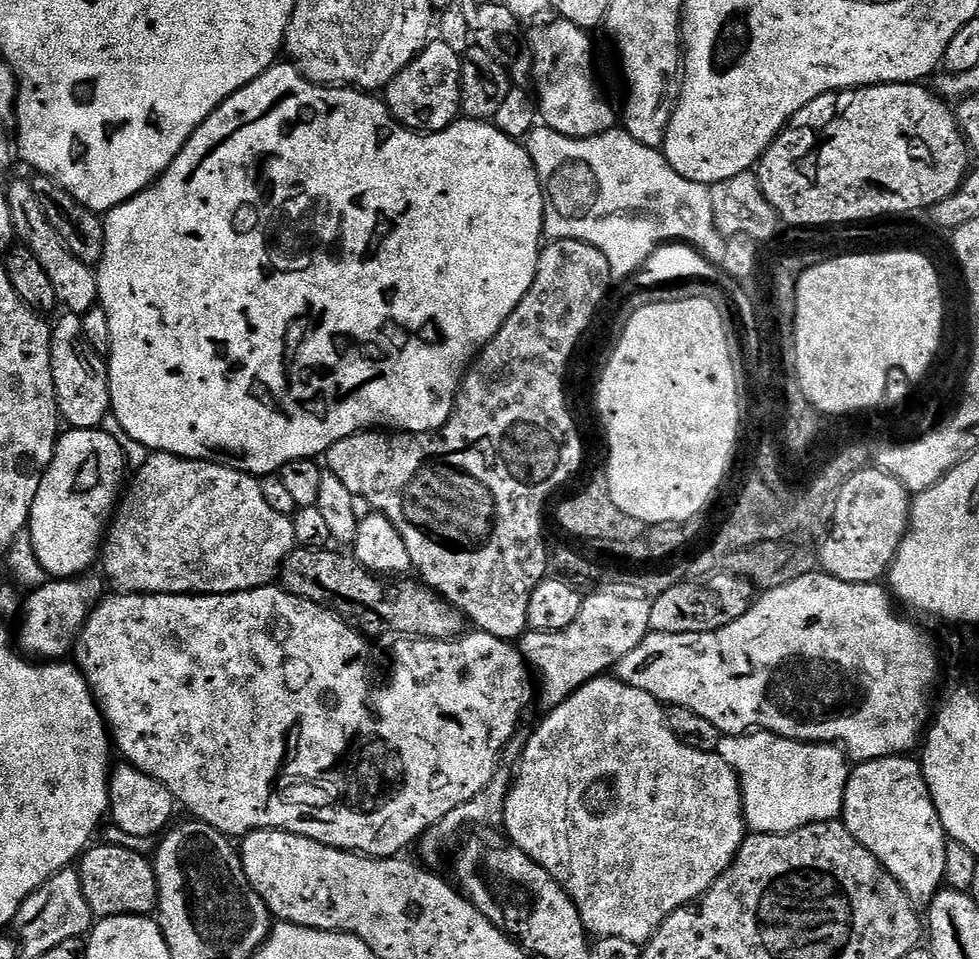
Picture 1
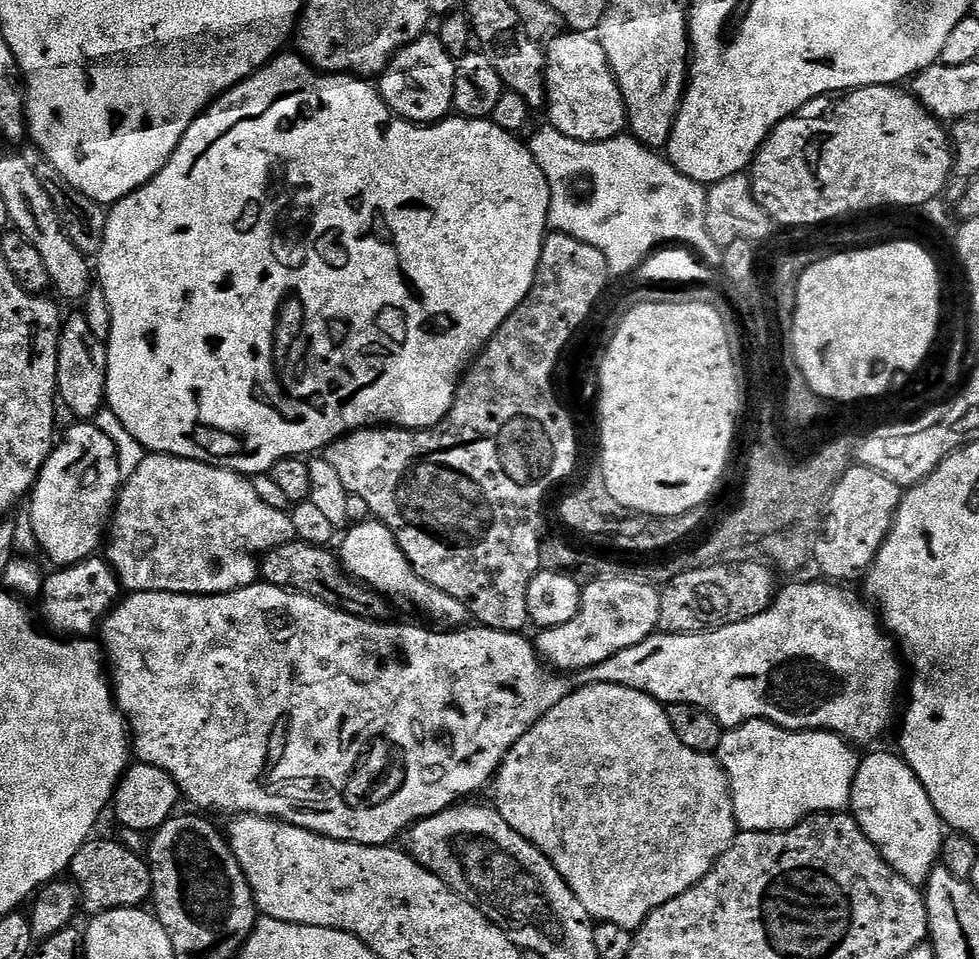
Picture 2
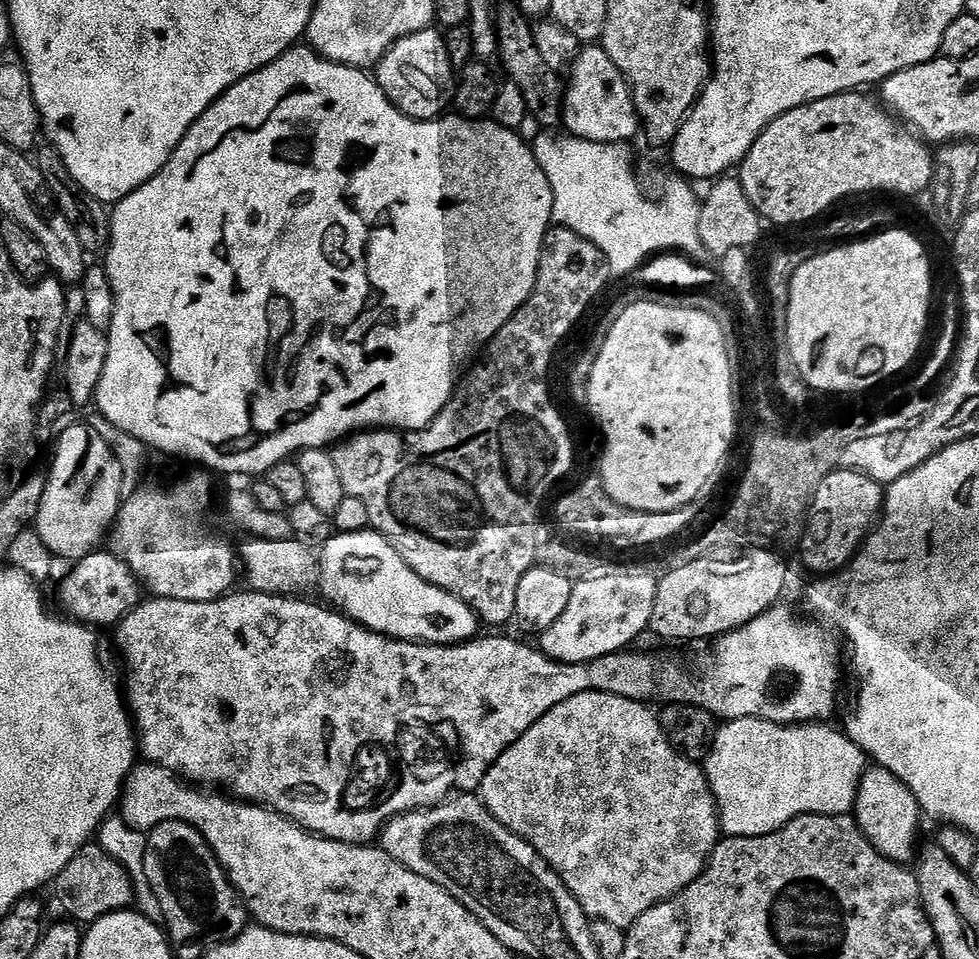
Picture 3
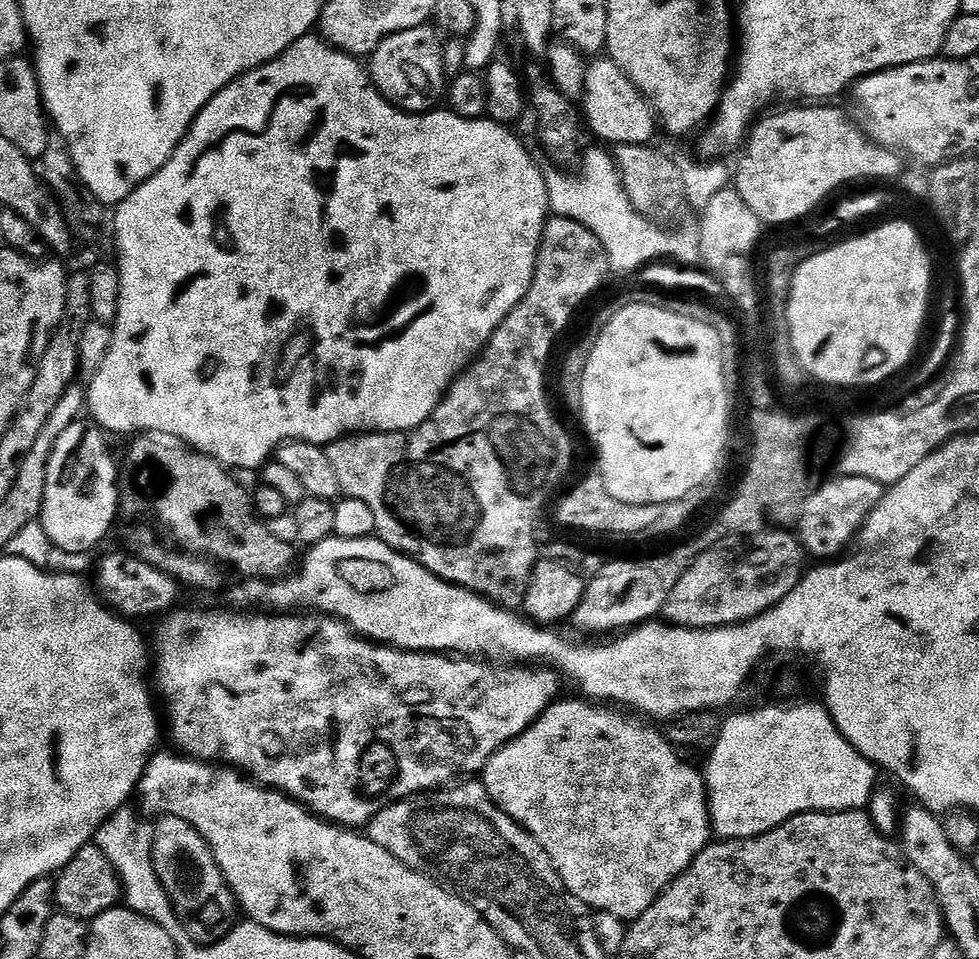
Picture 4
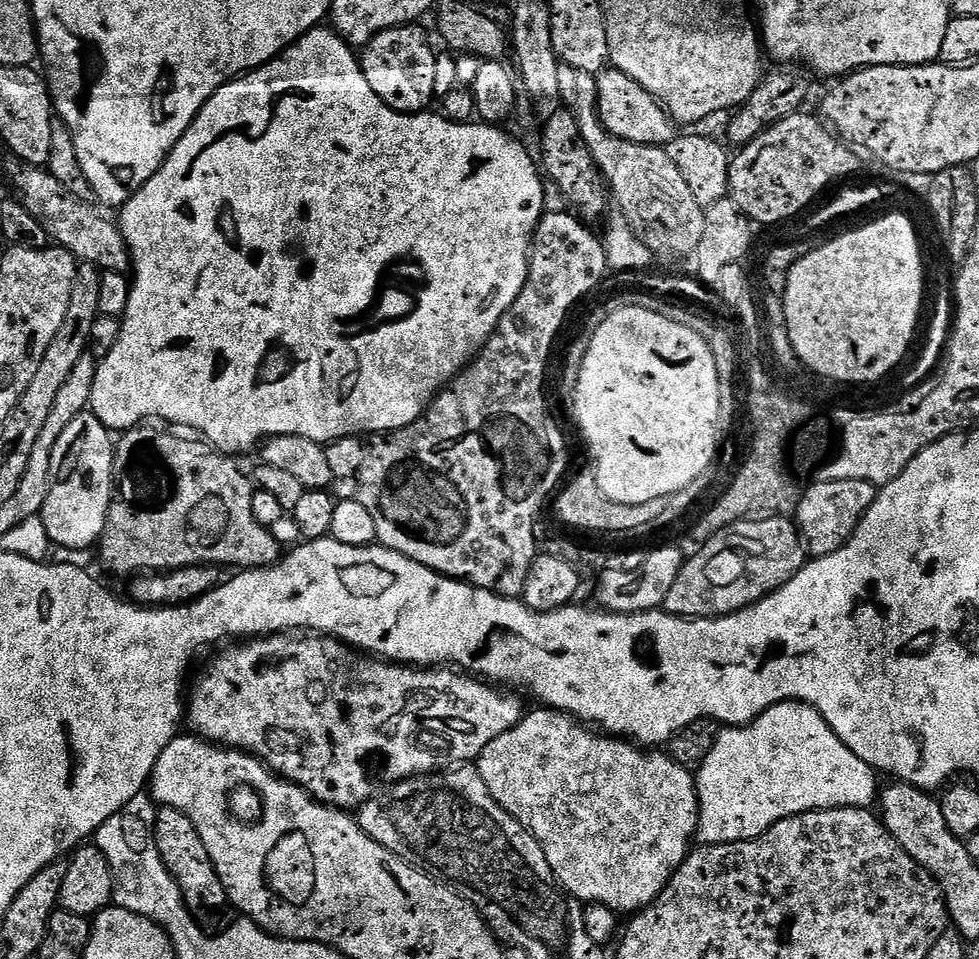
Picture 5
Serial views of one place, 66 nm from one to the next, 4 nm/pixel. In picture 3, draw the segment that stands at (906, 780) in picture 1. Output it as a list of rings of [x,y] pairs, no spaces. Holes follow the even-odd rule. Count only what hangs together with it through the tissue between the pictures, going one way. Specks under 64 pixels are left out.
[[[879,766],[869,767],[856,795],[854,815],[866,838],[882,855],[905,866],[917,859],[916,839],[920,836],[920,820],[922,821],[920,803],[897,776]]]

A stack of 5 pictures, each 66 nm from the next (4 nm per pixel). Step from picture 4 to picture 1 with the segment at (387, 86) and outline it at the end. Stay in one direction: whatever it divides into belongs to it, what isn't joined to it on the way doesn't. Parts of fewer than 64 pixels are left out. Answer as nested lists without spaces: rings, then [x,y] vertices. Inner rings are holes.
[[[433,39],[388,84],[388,111],[405,128],[415,128],[418,132],[440,132],[443,128],[448,128],[461,115],[461,69],[461,53],[452,50],[442,39]]]

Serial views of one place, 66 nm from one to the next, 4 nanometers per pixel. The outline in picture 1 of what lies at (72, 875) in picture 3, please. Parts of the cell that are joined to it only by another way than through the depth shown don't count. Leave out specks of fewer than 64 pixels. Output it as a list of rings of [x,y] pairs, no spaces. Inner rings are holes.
[[[98,844],[89,847],[78,864],[78,871],[84,881],[84,892],[88,895],[88,904],[93,913],[100,918],[151,913],[160,898],[160,881],[156,878],[153,861],[120,844]]]

